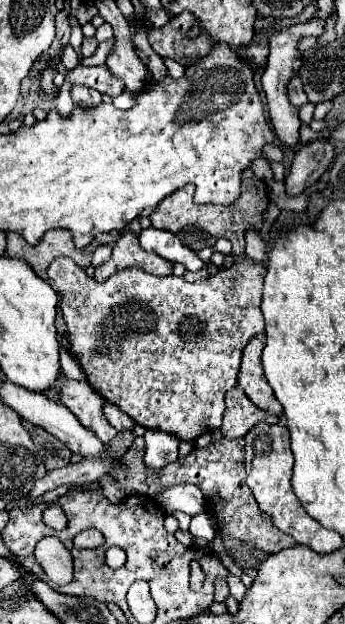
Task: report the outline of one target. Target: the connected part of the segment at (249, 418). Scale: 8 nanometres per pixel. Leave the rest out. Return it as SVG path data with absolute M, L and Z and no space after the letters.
M237 386L225 394L225 402L227 410L221 424L221 432L225 438L243 438L257 422L267 422L267 424L279 422L279 416L257 408L247 398L247 394Z

